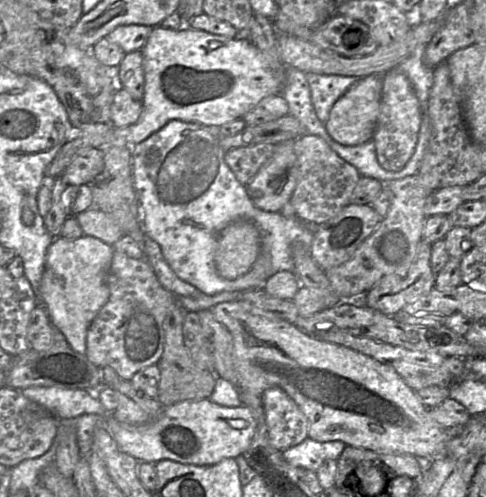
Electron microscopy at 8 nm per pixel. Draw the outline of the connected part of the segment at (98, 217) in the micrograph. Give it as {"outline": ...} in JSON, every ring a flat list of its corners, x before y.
{"outline":[[93,207,77,214,76,219,83,235,96,237,110,245,125,234,110,214]]}

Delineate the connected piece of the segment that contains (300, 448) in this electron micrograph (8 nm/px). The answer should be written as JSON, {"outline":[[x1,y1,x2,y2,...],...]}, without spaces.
{"outline":[[308,436,300,444,290,447,282,453,289,464,317,471,325,460,337,460,346,446,340,440,319,442]]}

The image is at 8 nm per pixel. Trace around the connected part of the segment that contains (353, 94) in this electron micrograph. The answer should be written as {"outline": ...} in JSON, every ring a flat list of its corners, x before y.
{"outline":[[370,74,358,78,333,105,325,128,333,140,344,146,355,146,373,138,382,97,383,75]]}

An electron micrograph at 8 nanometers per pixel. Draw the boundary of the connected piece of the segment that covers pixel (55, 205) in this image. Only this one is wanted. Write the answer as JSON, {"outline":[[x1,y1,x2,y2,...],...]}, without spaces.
{"outline":[[62,177,54,178,51,184,51,207,44,218,46,229,56,238,60,236,62,226,71,215,70,202,67,197,69,185]]}

